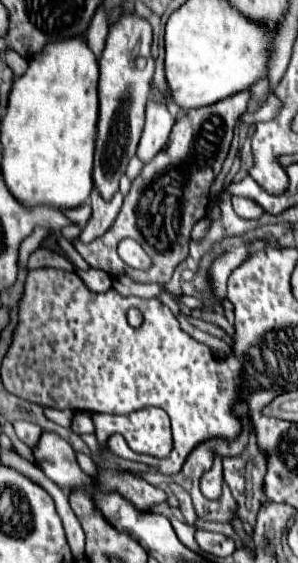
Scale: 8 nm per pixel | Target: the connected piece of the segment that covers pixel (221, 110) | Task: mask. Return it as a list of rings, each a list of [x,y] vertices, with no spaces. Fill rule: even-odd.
[[[247,89],[227,99],[221,99],[209,107],[187,111],[181,119],[177,119],[171,129],[167,147],[151,163],[147,163],[141,175],[133,181],[131,191],[123,201],[123,209],[109,229],[111,237],[99,237],[89,245],[73,241],[75,249],[83,255],[83,259],[91,267],[103,269],[111,277],[127,275],[139,283],[167,283],[175,267],[187,257],[189,235],[193,225],[207,213],[211,181],[221,171],[221,165],[231,147],[235,123],[239,115],[247,111],[249,101],[251,91]],[[125,237],[139,241],[141,247],[155,259],[151,269],[131,269],[119,259],[117,243]]]

